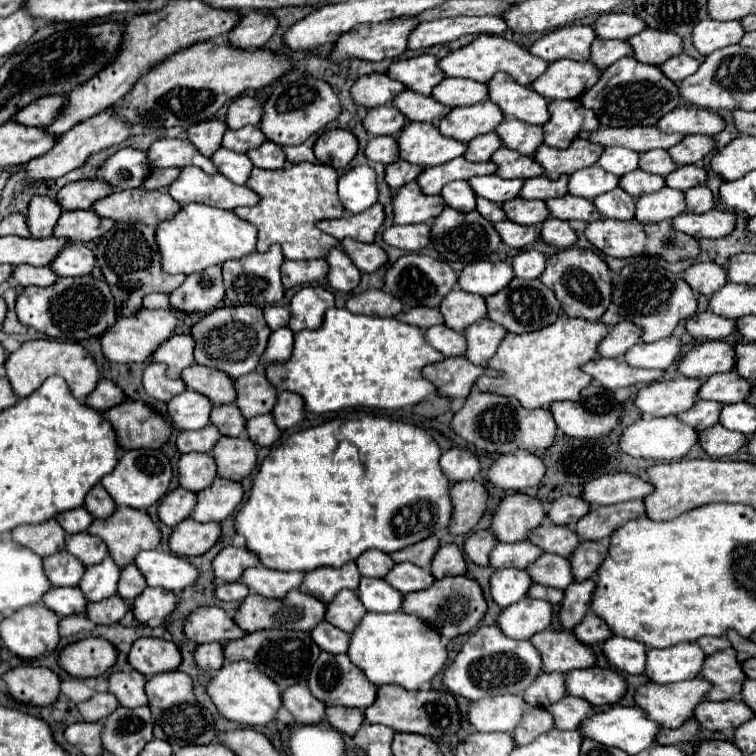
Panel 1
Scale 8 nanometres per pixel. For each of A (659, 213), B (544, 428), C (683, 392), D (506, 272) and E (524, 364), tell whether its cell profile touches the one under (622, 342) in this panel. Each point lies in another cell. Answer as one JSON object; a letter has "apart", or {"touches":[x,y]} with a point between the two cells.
{"A":"apart","B":"apart","C":"apart","D":"apart","E":{"touches":[601,341]}}

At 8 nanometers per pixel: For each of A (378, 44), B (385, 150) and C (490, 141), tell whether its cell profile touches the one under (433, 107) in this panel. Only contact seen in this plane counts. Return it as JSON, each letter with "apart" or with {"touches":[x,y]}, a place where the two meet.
{"A":"apart","B":"apart","C":"apart"}

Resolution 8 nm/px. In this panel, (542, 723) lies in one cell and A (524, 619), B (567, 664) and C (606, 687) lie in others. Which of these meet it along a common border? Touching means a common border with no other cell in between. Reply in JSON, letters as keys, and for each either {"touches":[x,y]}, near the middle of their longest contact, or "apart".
{"A":"apart","B":"apart","C":"apart"}

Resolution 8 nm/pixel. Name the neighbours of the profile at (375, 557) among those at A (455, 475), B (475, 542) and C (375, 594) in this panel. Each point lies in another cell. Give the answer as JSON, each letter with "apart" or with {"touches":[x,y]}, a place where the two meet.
{"A":"apart","B":"apart","C":{"touches":[372,576]}}

